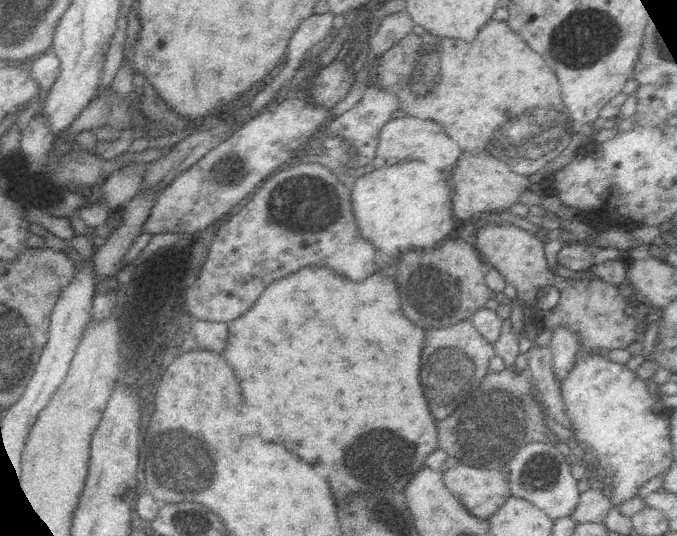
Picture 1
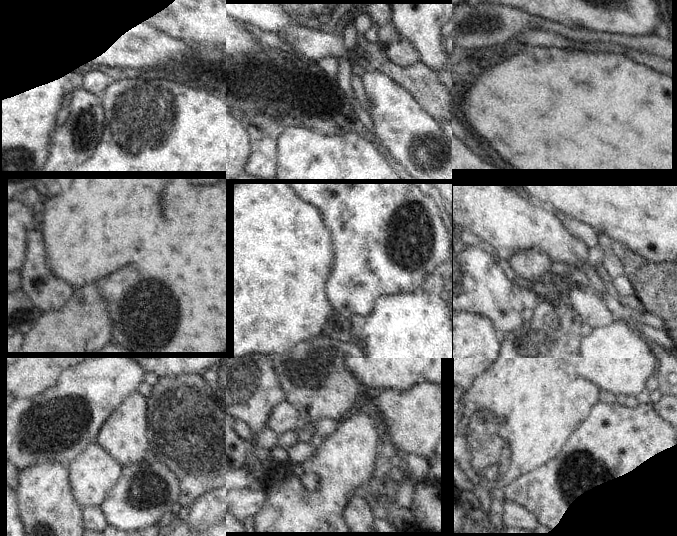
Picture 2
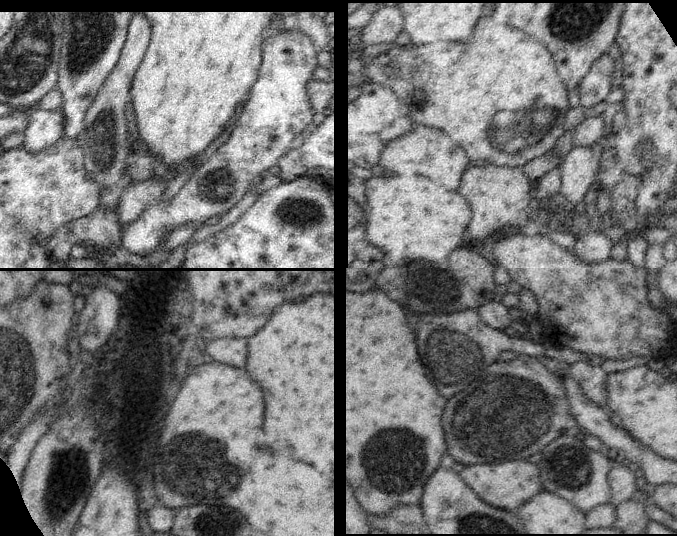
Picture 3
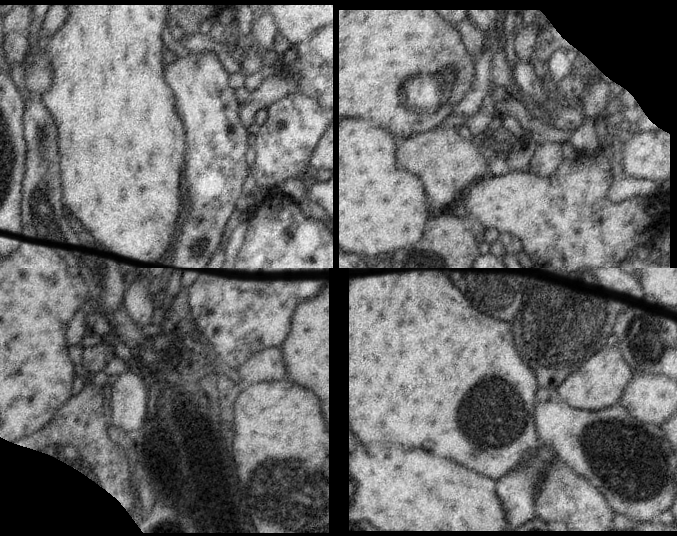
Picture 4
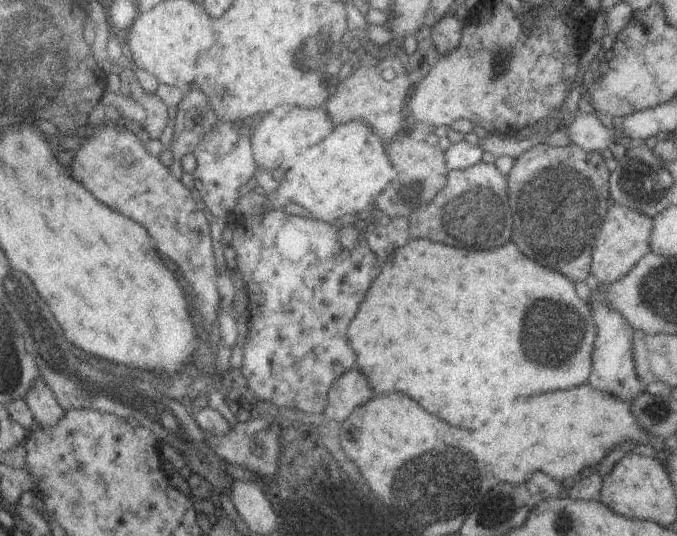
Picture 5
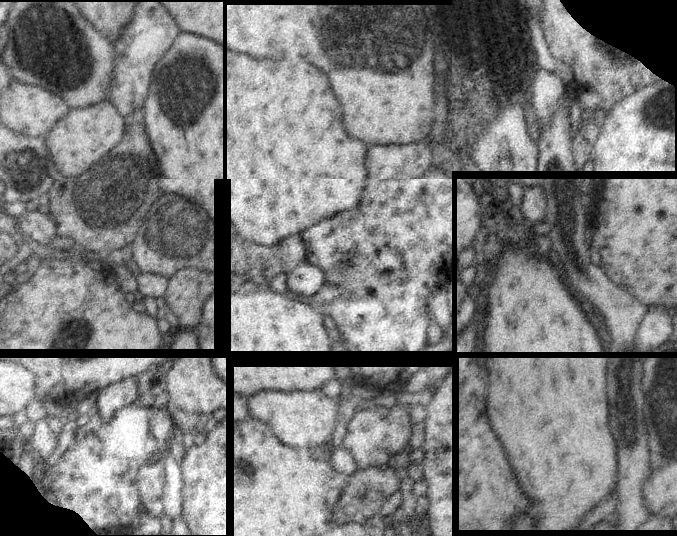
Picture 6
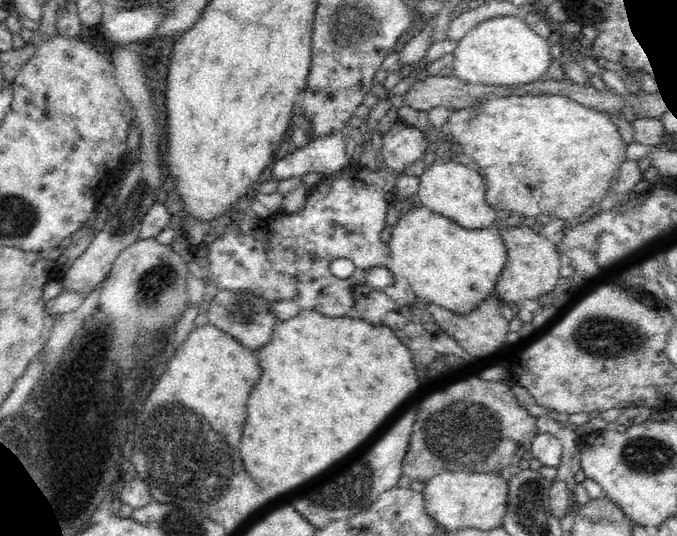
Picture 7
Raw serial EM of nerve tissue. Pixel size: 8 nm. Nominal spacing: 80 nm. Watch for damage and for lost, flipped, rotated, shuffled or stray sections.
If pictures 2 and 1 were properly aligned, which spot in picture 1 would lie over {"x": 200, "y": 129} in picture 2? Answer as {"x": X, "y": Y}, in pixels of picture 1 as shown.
{"x": 194, "y": 403}

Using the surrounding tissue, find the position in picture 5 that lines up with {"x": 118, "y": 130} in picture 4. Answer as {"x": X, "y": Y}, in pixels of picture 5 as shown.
{"x": 76, "y": 252}

